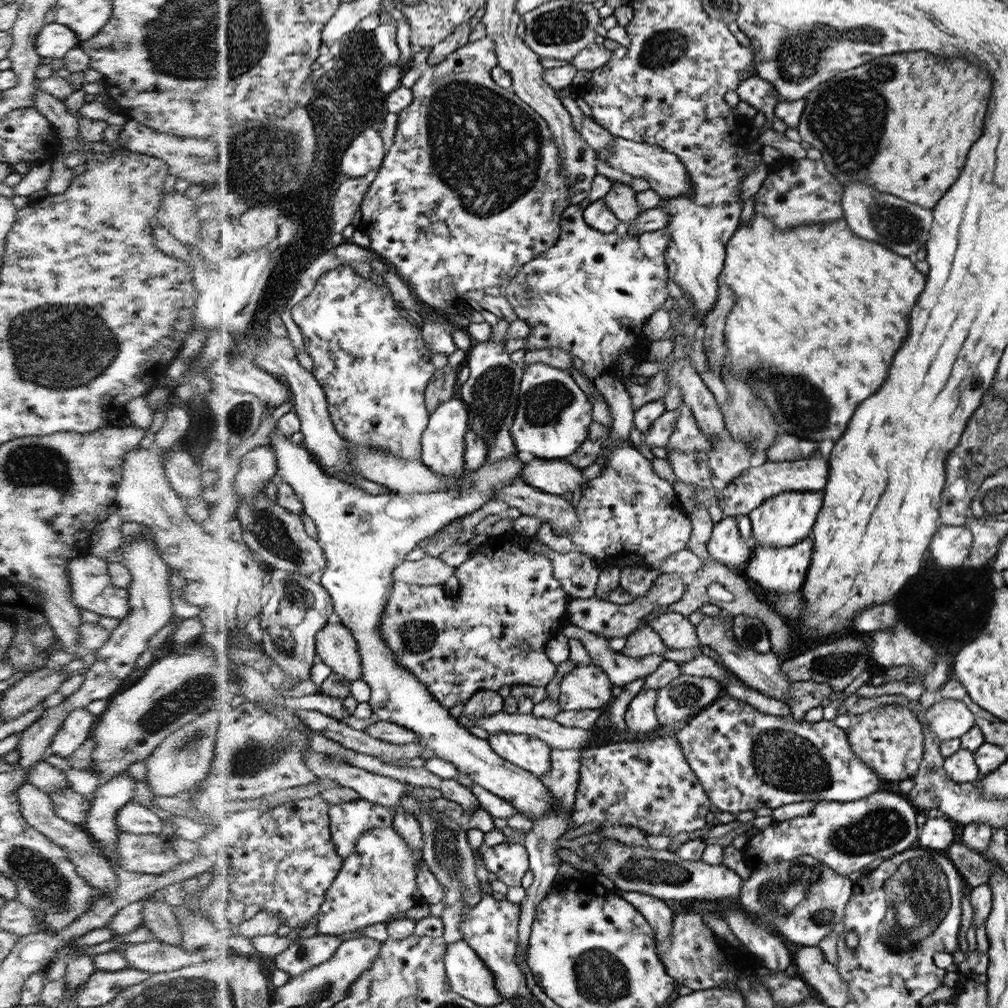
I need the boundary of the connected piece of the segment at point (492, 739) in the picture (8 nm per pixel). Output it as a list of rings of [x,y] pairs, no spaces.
[[[499,732],[490,735],[487,740],[498,756],[526,769],[540,780],[542,775],[551,770],[552,750],[549,744],[539,738],[513,732]]]

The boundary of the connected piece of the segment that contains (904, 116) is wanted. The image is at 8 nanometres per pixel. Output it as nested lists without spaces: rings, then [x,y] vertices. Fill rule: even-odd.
[[[928,52],[882,56],[878,60],[872,60],[870,64],[841,72],[811,91],[806,96],[806,104],[797,129],[801,140],[808,142],[811,148],[822,153],[826,168],[837,177],[837,181],[844,188],[851,182],[863,182],[878,188],[881,192],[921,205],[922,208],[933,209],[945,192],[960,178],[970,146],[982,136],[984,114],[992,82],[994,81],[986,70],[980,70],[980,66],[974,64],[966,64],[964,58],[944,60]]]

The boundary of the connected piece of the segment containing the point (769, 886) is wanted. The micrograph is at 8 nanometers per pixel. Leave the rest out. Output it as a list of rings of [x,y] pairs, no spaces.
[[[801,856],[752,870],[741,886],[740,909],[790,942],[802,947],[817,946],[845,918],[844,906],[852,898],[853,886],[848,876],[834,872],[813,856]]]

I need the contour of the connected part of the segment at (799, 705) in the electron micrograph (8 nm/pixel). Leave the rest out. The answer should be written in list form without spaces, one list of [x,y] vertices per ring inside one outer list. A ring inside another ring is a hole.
[[[814,681],[792,682],[789,689],[791,715],[796,721],[803,721],[808,709],[818,707],[825,698],[835,696],[832,685]]]

